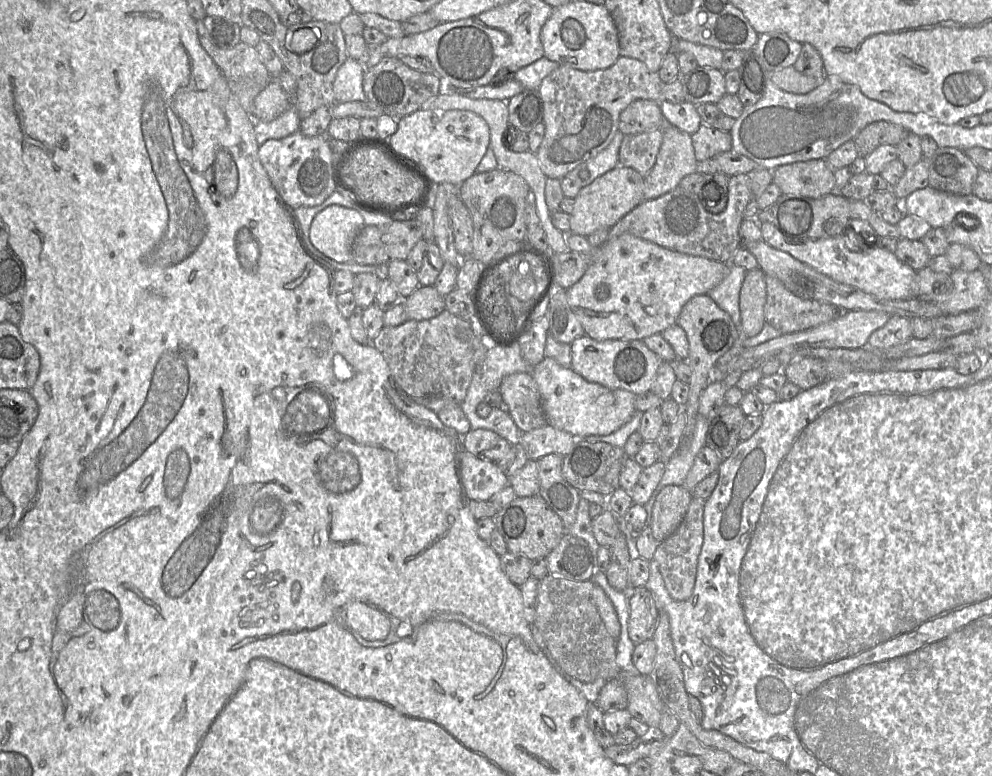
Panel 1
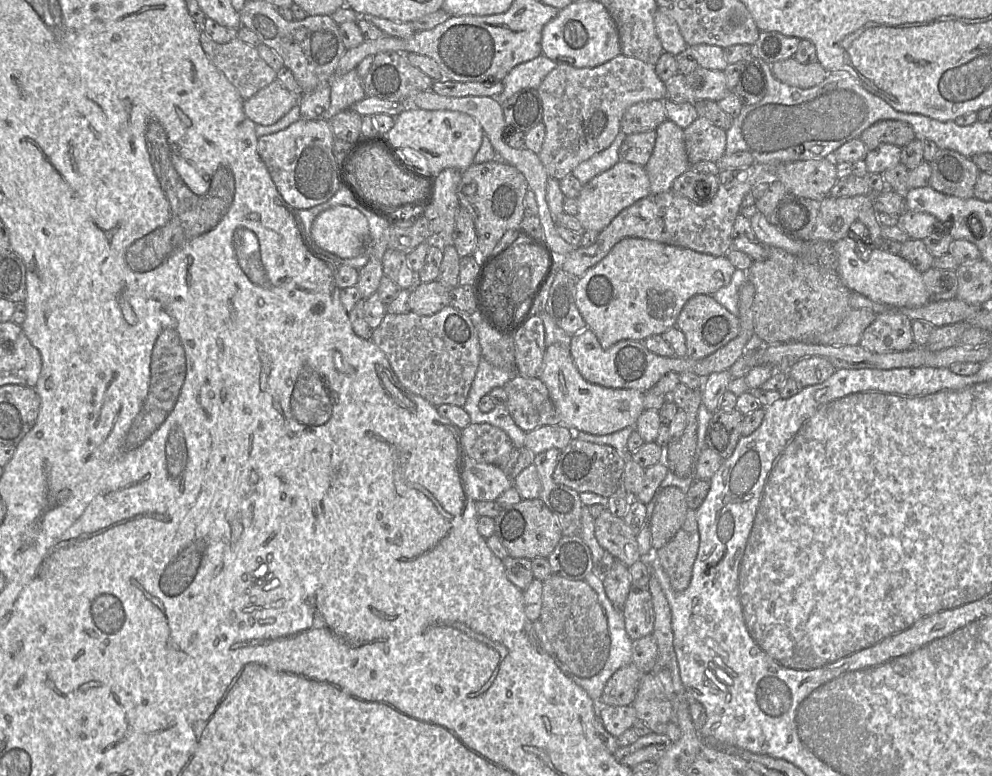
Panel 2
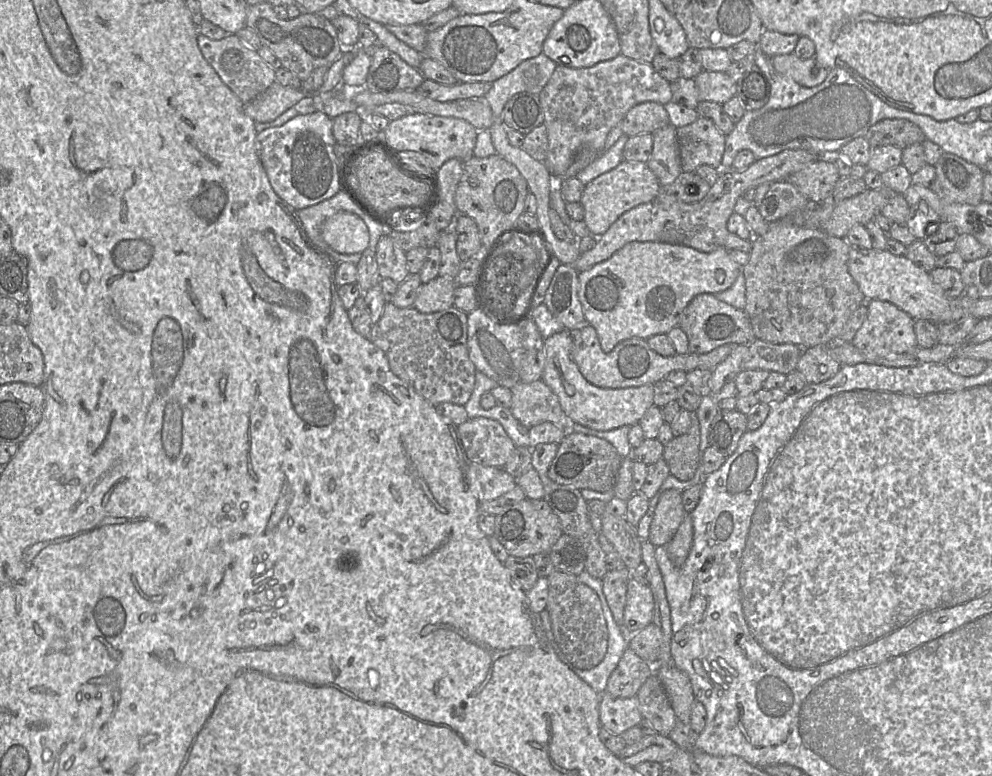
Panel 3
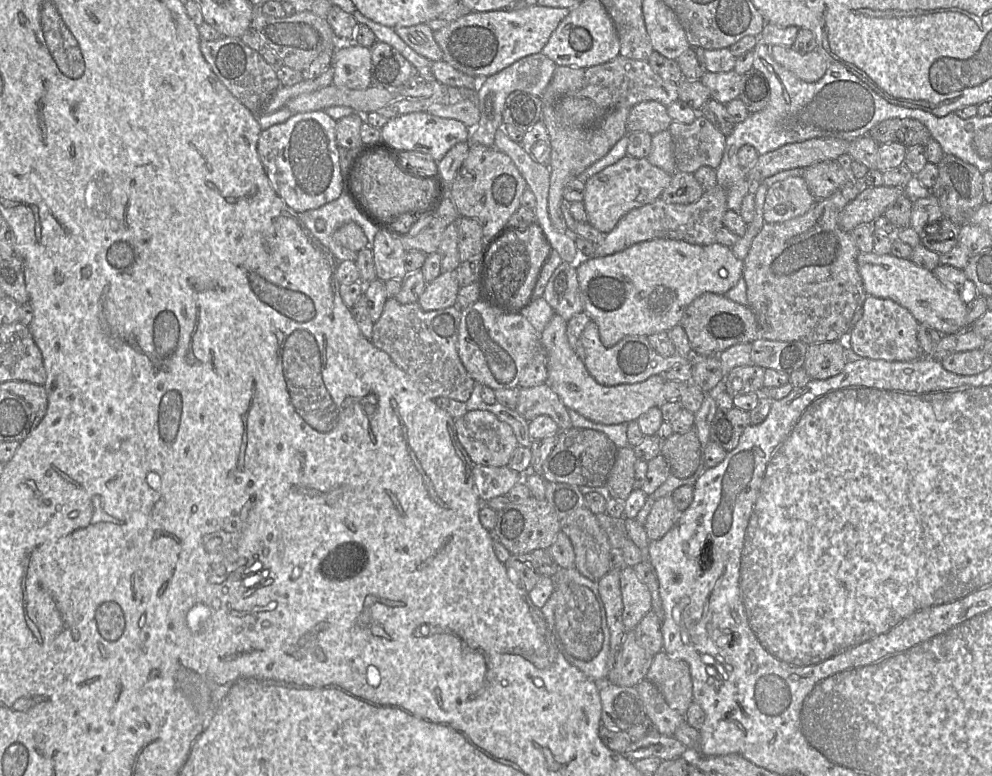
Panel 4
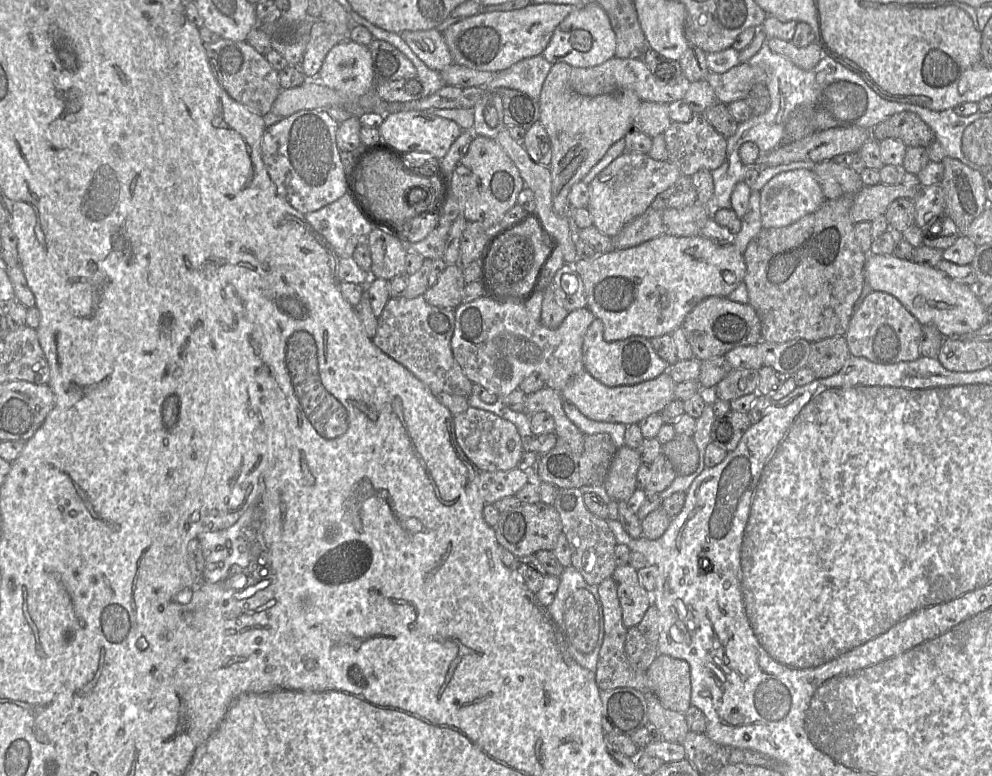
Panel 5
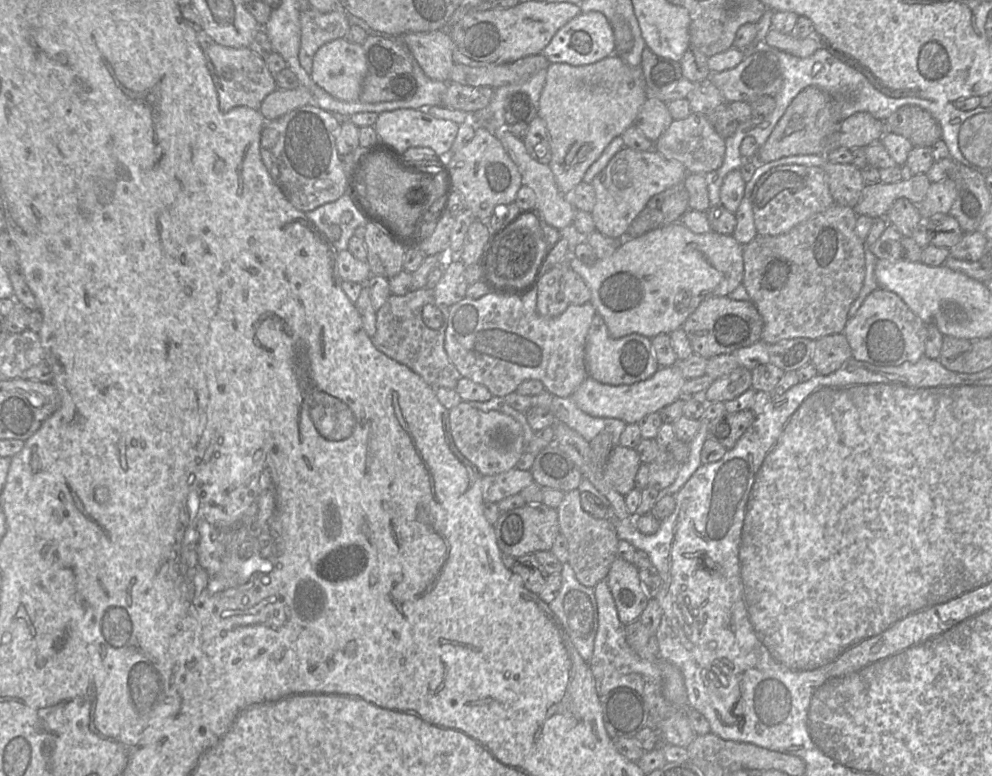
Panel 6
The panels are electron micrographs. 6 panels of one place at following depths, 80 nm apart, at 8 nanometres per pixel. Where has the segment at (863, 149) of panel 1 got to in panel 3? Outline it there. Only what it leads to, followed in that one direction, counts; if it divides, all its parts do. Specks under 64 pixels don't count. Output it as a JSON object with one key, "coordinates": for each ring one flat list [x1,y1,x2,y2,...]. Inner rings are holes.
{"coordinates":[[904,118,883,119,872,125,864,135,872,148,894,145,901,149,922,143,925,135,921,128]]}

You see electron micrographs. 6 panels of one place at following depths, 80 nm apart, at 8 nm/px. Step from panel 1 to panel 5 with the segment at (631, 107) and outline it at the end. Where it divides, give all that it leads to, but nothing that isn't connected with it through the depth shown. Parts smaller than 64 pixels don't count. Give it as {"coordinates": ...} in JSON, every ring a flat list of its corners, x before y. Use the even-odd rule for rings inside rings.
{"coordinates":[[643,101,633,118,632,129,653,138,663,134,671,122,668,104]]}

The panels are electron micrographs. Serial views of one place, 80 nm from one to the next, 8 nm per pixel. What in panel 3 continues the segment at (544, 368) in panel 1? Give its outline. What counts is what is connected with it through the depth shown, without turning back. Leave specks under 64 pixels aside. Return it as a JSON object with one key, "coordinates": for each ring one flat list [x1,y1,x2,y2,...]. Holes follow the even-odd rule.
{"coordinates":[[563,329,544,339,545,363,542,381,557,395,565,414,573,423,594,430,607,431,639,423,645,412,654,405,654,384,628,388,600,388,581,374,572,359,572,333]]}

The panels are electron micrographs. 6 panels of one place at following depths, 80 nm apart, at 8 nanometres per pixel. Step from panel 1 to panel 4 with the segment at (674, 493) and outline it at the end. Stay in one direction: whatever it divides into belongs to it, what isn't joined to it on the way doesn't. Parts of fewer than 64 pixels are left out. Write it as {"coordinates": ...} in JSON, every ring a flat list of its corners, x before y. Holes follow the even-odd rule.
{"coordinates":[[672,495,657,499,643,524,649,540,661,539,675,525,681,513]]}

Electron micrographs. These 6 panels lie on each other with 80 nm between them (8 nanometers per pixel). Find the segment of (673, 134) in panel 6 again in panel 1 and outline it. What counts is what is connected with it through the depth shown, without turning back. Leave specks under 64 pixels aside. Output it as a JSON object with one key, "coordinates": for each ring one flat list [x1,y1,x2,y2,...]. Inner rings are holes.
{"coordinates":[[703,123,691,135,691,139,698,162,714,158,717,154,732,149,732,137,729,131,721,131]]}

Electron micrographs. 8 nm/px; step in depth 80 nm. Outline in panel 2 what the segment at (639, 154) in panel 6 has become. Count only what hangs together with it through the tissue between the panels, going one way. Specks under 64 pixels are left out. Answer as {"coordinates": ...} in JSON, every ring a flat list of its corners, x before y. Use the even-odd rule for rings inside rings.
{"coordinates":[[620,160,583,185,576,198,578,211,575,217,584,231,601,232,623,209,650,194,650,182,644,166]]}

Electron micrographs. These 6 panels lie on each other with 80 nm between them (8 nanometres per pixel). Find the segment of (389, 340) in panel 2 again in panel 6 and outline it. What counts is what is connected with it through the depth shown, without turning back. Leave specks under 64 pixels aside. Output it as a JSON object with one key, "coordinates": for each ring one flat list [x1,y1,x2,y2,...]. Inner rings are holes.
{"coordinates":[[421,288,405,295,390,294,376,312,373,345,386,356,406,365,428,385,455,389,462,375,444,349,448,307,435,301,433,289]]}

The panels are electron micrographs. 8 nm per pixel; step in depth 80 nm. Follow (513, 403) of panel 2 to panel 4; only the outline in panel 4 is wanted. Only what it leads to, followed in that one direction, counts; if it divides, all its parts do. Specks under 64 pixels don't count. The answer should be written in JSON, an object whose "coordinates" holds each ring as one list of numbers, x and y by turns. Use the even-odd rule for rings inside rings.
{"coordinates":[[548,383,519,388,515,410,527,421,531,421,539,415,548,415,557,423,560,431,573,427,569,409]]}

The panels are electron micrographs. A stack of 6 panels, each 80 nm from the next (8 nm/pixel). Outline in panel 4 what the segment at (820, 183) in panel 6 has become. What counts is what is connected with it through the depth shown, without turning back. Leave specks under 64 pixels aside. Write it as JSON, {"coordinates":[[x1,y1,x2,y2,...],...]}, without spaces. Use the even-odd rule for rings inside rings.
{"coordinates":[[795,176,777,181,766,193,764,222,775,224,801,216,815,204,815,201,803,177]]}

